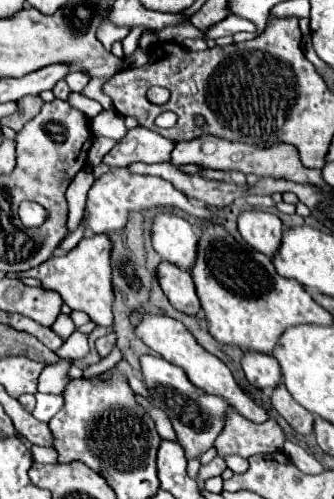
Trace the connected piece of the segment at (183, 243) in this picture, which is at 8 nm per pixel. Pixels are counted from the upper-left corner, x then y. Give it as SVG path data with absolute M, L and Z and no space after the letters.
M160 213L152 225L152 245L156 253L184 271L192 271L198 257L198 235L180 215Z

